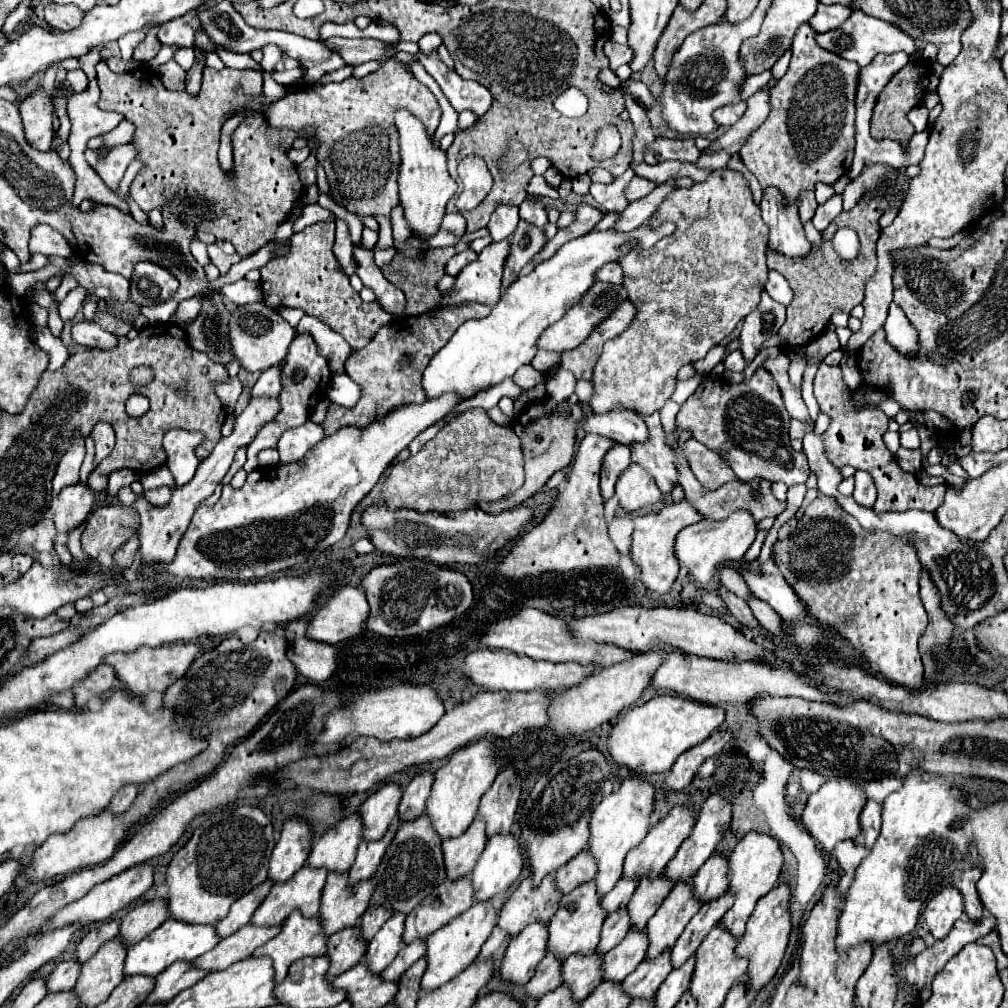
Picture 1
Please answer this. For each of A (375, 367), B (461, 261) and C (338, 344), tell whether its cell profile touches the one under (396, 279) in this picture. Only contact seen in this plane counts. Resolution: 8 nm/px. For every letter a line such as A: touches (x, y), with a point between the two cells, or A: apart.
A: touches (421, 313)
B: touches (446, 264)
C: apart

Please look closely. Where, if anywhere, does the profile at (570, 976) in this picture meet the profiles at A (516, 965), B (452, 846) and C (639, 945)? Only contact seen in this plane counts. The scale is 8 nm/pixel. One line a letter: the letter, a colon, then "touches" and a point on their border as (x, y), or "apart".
A: apart
B: apart
C: touches (601, 967)

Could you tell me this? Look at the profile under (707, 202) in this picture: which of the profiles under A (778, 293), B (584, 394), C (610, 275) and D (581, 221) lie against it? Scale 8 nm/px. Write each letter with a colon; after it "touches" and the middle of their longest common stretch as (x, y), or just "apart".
A: touches (765, 279)
B: touches (591, 391)
C: touches (621, 271)
D: apart

